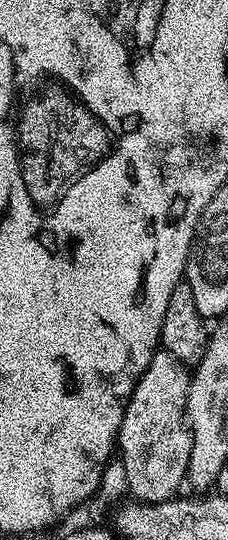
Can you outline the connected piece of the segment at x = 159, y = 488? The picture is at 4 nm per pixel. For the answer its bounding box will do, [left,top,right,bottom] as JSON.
[119,351,193,501]

